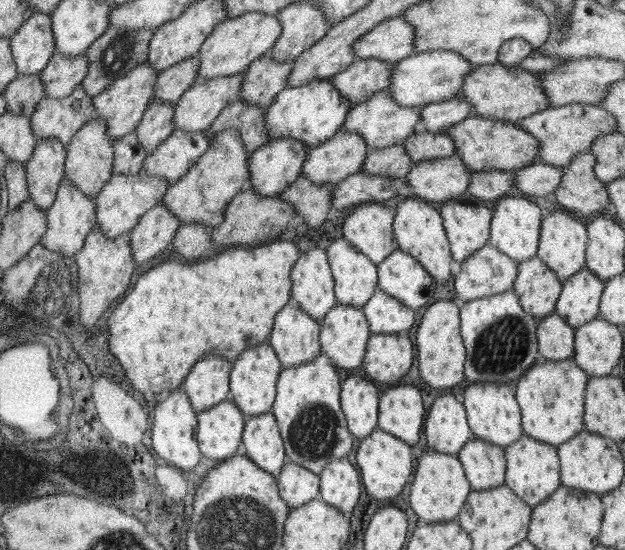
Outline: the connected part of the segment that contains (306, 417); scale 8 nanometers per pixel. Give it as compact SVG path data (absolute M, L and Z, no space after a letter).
M326 354L307 364L285 368L276 385L276 401L272 413L279 422L284 448L290 461L305 466L313 473L321 473L333 459L343 458L353 449L353 435L347 431L345 415L339 407L341 379Z

